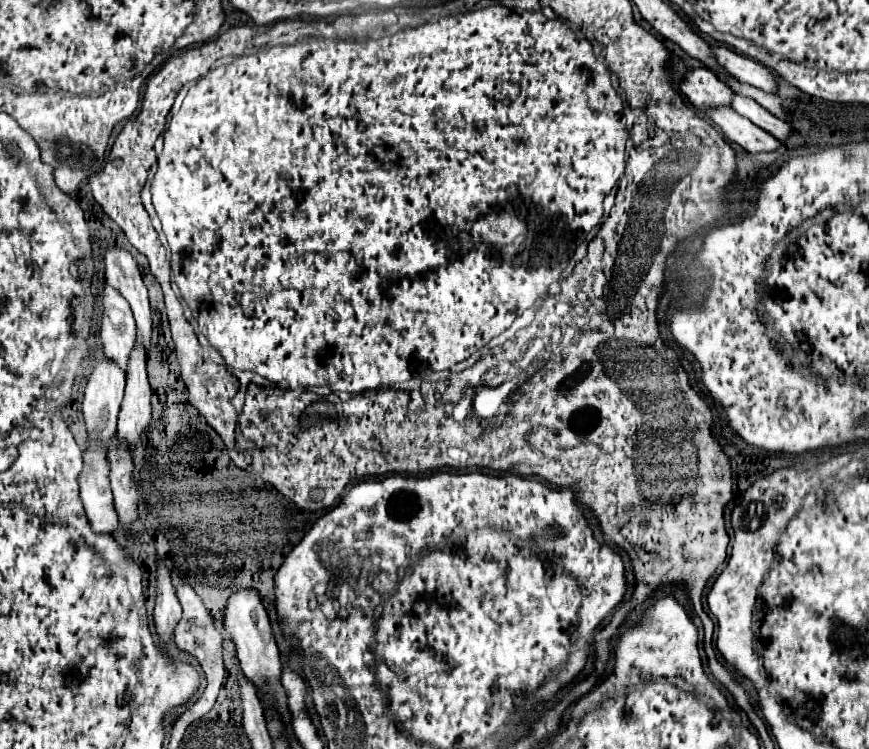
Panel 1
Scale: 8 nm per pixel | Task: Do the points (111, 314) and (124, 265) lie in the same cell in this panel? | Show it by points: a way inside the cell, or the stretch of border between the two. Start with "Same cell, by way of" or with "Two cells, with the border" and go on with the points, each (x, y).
Two cells, with the border (104, 282), (108, 282), (108, 285), (113, 285), (130, 304), (137, 327), (137, 338)

